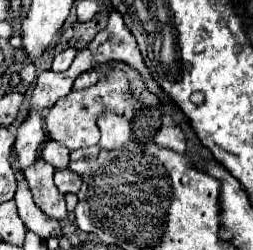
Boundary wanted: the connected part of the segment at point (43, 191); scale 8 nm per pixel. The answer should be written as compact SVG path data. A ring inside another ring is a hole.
M39 158L31 167L27 167L25 179L29 183L37 207L45 211L49 217L61 221L67 217L67 209L65 209L63 195L55 187L54 173L54 167Z

